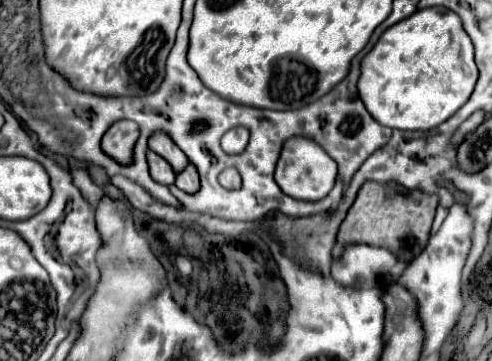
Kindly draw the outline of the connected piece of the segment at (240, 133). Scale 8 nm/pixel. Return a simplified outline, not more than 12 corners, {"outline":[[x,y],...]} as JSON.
{"outline":[[231,129],[223,135],[225,153],[237,155],[247,147],[249,131]]}

